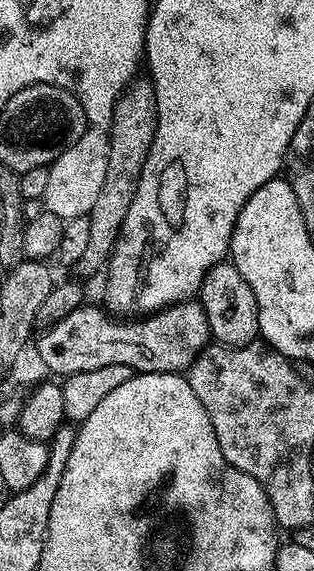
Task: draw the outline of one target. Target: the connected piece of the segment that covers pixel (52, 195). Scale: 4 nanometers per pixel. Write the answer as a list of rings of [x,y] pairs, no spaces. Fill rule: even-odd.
[[[87,132],[63,152],[48,166],[47,192],[43,199],[44,209],[55,216],[64,218],[84,218],[91,212],[91,204],[95,204],[99,196],[99,188],[103,188],[103,180],[107,177],[107,156],[109,155],[109,135],[105,132]]]

